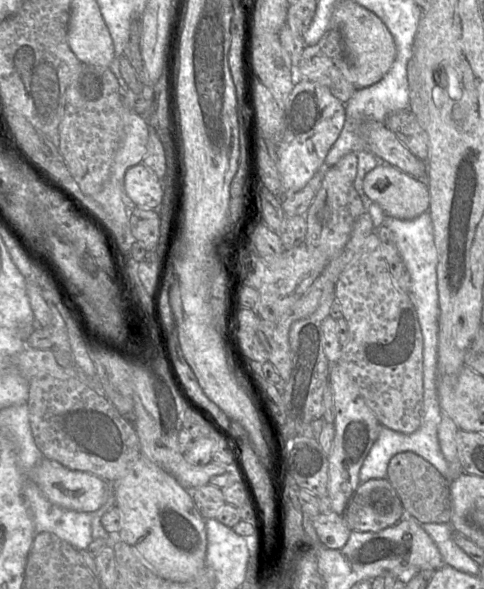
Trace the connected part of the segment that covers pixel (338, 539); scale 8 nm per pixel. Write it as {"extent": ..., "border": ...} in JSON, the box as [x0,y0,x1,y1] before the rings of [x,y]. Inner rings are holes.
{"extent":[313,512,351,550],"border":[[[334,512],[329,514],[320,513],[313,519],[313,526],[320,543],[332,550],[344,547],[351,533],[342,516]]]}

